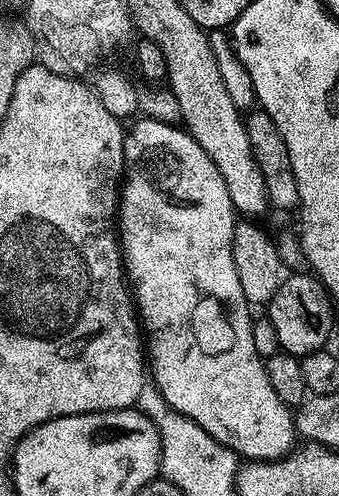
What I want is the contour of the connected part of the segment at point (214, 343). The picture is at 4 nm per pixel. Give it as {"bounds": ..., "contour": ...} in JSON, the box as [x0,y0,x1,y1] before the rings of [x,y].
{"bounds":[118,117,297,460],"contour":[[[141,117],[131,127],[127,127],[124,135],[124,173],[122,175],[122,193],[118,199],[118,241],[122,247],[122,261],[126,271],[127,281],[130,283],[130,293],[138,311],[138,321],[146,335],[146,354],[150,359],[150,378],[160,389],[168,404],[184,416],[194,420],[214,440],[221,442],[244,460],[271,460],[283,457],[293,449],[297,441],[294,414],[290,407],[282,400],[278,400],[274,388],[270,388],[270,380],[266,376],[264,362],[254,348],[250,303],[245,294],[245,284],[238,276],[235,268],[232,244],[235,240],[235,228],[238,223],[238,211],[232,207],[230,192],[226,192],[226,180],[222,180],[222,172],[214,168],[214,160],[202,152],[202,148],[188,135],[188,131],[179,125],[162,124],[153,118]]]}

